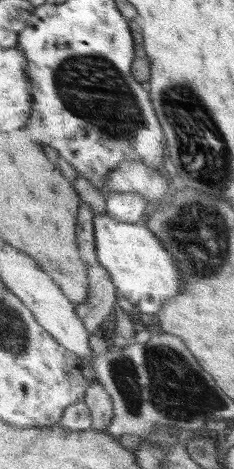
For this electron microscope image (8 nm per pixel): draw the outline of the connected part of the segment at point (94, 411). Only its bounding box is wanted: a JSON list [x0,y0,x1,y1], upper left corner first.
[84,379,114,432]

